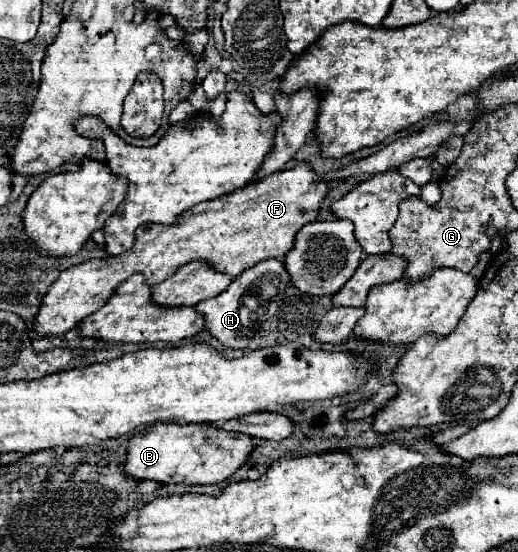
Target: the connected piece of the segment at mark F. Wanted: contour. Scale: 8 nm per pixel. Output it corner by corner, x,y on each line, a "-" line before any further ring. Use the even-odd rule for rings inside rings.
308,161
292,169
276,171
256,183
248,183
228,195
204,201
186,211
180,223
146,223
136,229
134,247
122,255
90,259
66,269
52,285
40,315
36,315
38,335
62,335
74,329
84,317
98,311
132,273
142,273
148,285
168,279
184,263
206,259
226,275
240,275
248,267
272,257
284,257
294,247
296,233
310,221
316,221
320,205
330,191
330,183
316,177

